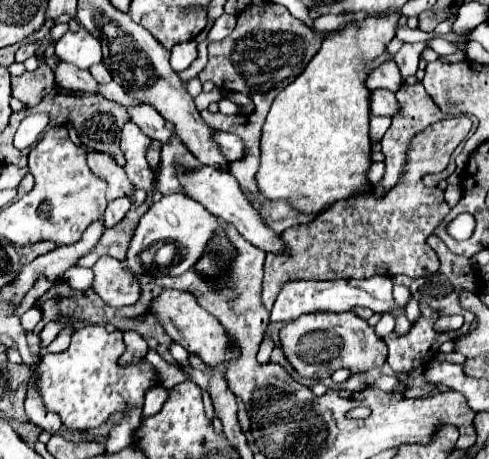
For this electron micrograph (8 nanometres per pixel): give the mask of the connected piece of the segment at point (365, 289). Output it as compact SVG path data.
M374 275L370 279L338 279L338 281L304 281L292 279L290 283L282 285L274 309L270 313L270 321L294 321L304 313L318 313L318 311L334 311L344 313L352 311L354 307L372 307L376 313L384 313L388 309L398 309L392 301L392 281L390 277Z

